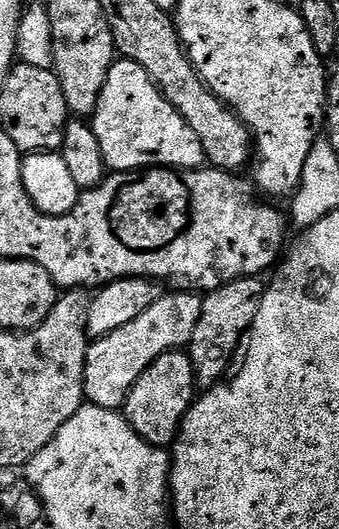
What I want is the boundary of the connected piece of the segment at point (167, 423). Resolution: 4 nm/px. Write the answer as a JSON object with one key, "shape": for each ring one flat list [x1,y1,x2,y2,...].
{"shape":[[176,350,161,354,129,390,121,409,129,426,142,440,156,446,174,445,185,414,197,399,194,364,186,351]]}

